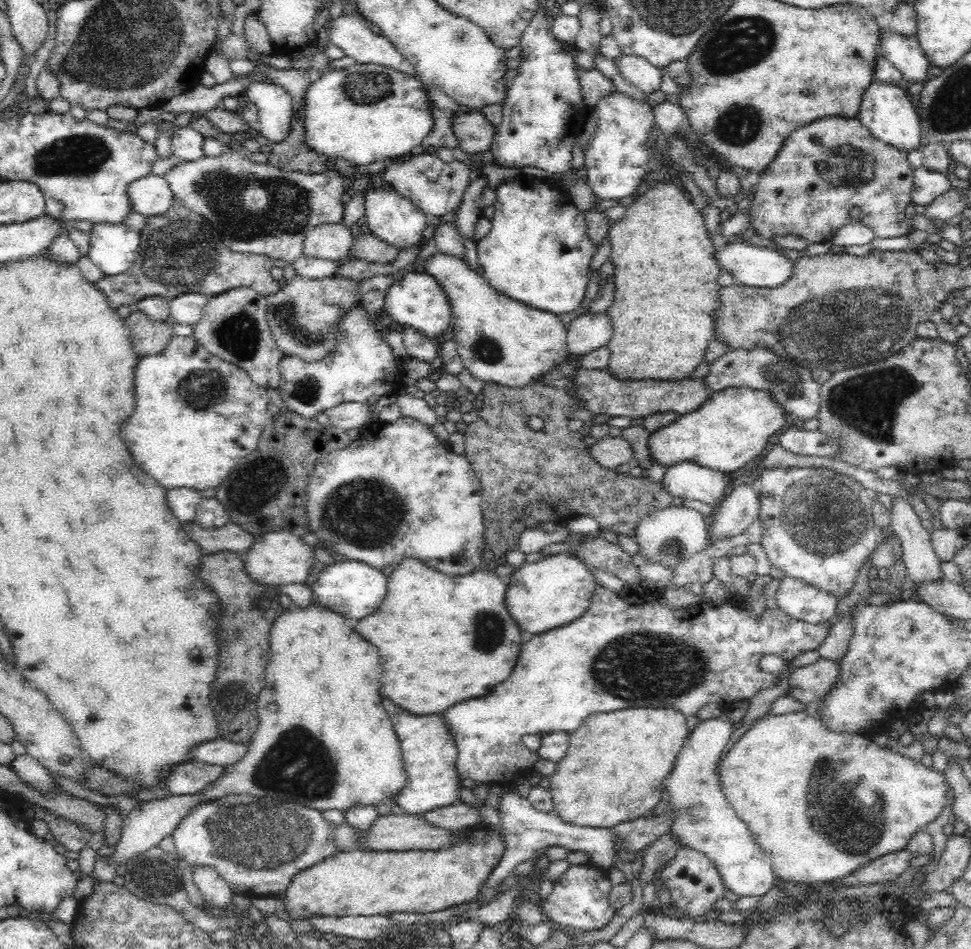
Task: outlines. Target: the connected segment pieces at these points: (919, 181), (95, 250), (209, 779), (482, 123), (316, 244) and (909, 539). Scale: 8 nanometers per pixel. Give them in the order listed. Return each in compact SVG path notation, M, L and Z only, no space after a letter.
M927 168L914 171L912 186L912 202L928 206L934 198L951 189L950 181L945 173L932 172Z
M91 224L87 257L105 274L126 272L136 260L140 233L122 224Z
M200 761L182 762L174 766L161 780L165 782L163 787L172 795L196 795L208 784L216 782L224 772L223 766Z
M481 111L449 112L451 129L457 140L457 147L468 155L481 153L490 148L495 128Z
M321 224L309 230L304 240L303 254L338 261L347 255L353 241L350 228L344 224Z
M892 496L892 508L890 513L891 522L895 536L900 540L903 549L903 563L906 567L906 575L909 584L930 584L930 582L942 582L944 575L940 569L940 563L944 557L936 556L930 544L930 533L922 527L920 517L916 515L914 508L907 499Z

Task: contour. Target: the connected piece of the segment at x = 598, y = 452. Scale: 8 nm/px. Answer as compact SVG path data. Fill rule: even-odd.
M606 436L590 445L588 451L596 463L612 471L633 457L632 447L623 437Z

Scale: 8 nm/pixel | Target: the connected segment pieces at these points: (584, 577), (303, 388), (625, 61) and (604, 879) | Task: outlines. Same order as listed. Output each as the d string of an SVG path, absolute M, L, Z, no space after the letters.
M560 553L517 567L508 580L505 604L512 620L527 637L560 628L581 617L592 604L598 586L588 565L572 555Z
M352 308L338 324L338 331L342 333L342 340L330 351L330 354L320 362L305 362L298 356L285 356L280 362L279 384L277 386L279 396L285 403L284 411L292 411L304 419L313 419L320 412L326 413L342 403L360 402L366 405L375 405L382 396L390 396L395 393L394 385L399 384L398 360L392 354L392 349L386 343L387 333L384 324L375 326L368 319L367 311L363 308Z
M622 54L614 64L616 64L622 78L638 87L646 95L661 90L661 69L656 68L648 59Z
M592 863L570 865L568 869L553 883L551 893L541 902L544 915L554 927L570 932L602 929L616 913L611 908L608 896L612 883L608 878L608 869L603 869Z

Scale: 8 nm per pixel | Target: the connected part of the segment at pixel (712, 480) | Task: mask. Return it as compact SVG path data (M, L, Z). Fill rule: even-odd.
M689 460L667 468L662 480L663 488L672 496L700 500L712 507L718 507L724 500L726 484L726 477L721 472Z

